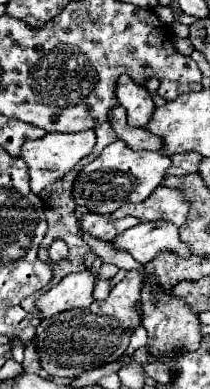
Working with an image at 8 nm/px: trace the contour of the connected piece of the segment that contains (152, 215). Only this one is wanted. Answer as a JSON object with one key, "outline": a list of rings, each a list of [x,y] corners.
{"outline":[[[159,187],[145,201],[137,205],[123,205],[111,217],[121,219],[125,215],[133,215],[133,217],[139,217],[141,221],[167,219],[177,227],[181,227],[187,219],[187,211],[189,211],[189,201],[179,189]]]}

